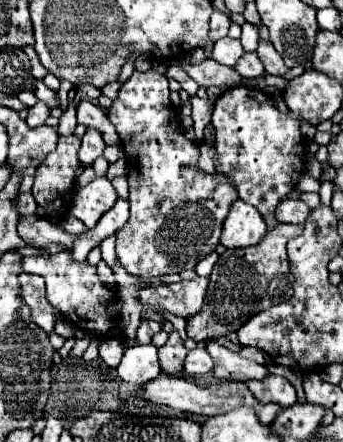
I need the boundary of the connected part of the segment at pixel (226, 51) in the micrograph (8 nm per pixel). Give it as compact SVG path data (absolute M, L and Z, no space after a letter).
M223 37L215 43L215 49L213 49L213 59L221 65L229 65L233 67L237 63L237 59L243 55L243 47L237 39L231 39L231 37Z

